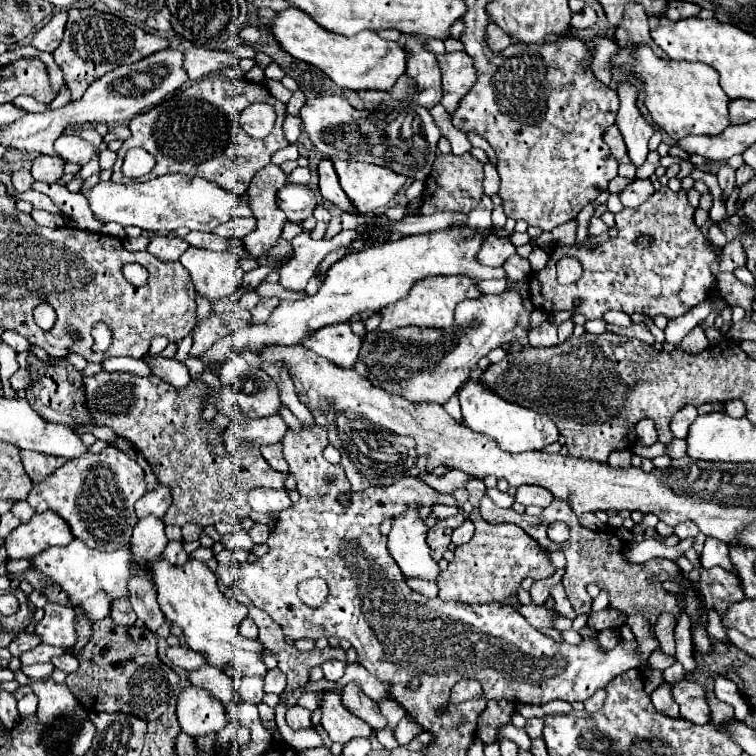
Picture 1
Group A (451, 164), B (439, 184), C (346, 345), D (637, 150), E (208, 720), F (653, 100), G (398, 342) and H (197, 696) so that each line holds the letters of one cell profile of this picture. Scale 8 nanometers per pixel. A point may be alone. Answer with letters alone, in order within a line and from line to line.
A B
C
D
E H
F
G

